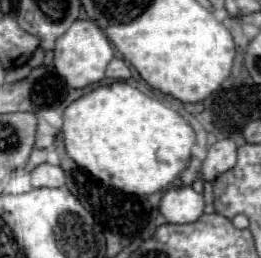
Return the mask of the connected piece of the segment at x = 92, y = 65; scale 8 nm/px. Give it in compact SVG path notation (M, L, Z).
M81 18L75 20L71 28L57 40L53 64L59 76L63 76L71 88L85 88L105 78L105 68L111 62L111 58L113 58L113 46L107 34L97 26L95 20Z

